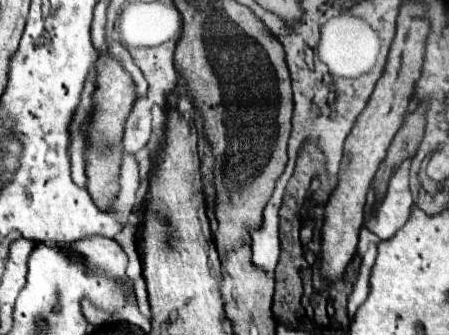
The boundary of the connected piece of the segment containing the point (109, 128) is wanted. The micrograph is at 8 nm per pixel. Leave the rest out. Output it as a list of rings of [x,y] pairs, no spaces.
[[[107,59],[105,67],[99,69],[97,75],[97,91],[95,91],[95,111],[93,111],[93,121],[89,125],[89,137],[91,137],[91,149],[87,157],[87,175],[89,183],[87,189],[93,195],[95,203],[101,209],[109,209],[119,187],[117,187],[117,169],[121,163],[121,137],[123,137],[123,123],[135,103],[135,87],[131,83],[131,77],[119,67],[119,63],[111,63]]]

